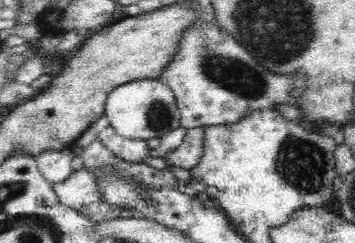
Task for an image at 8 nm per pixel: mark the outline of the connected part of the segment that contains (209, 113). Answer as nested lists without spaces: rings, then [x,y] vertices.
[[[199,19],[184,30],[180,36],[180,44],[172,60],[165,65],[159,79],[166,83],[174,92],[175,100],[180,111],[180,125],[185,129],[208,127],[209,125],[224,125],[225,123],[236,123],[242,118],[248,117],[250,113],[262,109],[274,109],[279,105],[296,106],[305,92],[304,73],[296,76],[278,75],[256,62],[238,42],[235,37],[212,23],[204,23]]]

